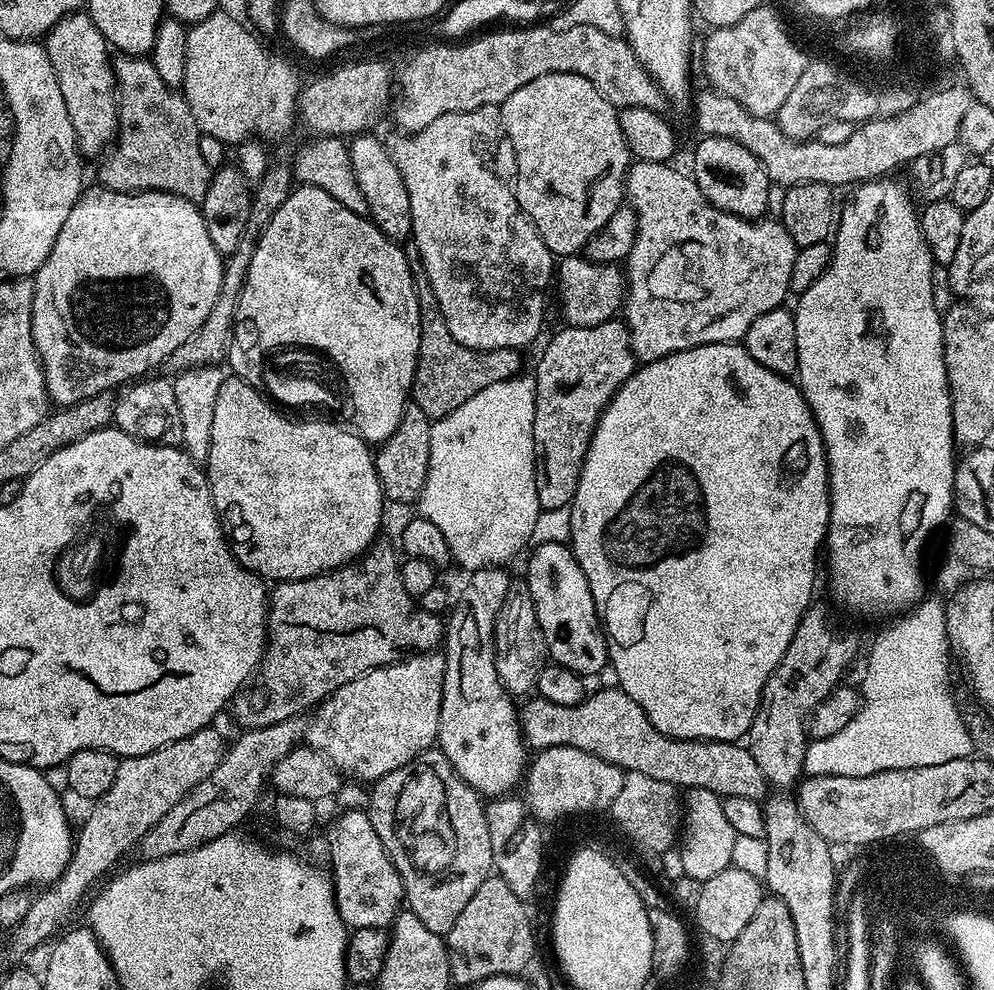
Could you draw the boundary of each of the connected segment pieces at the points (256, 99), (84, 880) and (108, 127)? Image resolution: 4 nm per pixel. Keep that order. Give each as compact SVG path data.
M224 10L214 11L188 29L182 91L201 133L213 135L225 146L249 138L280 136L298 120L302 84L296 81L295 70L286 61L271 56L249 32Z
M209 726L186 738L178 738L178 742L170 742L150 754L125 756L120 760L118 774L114 774L110 790L106 790L106 794L98 797L89 807L92 809L84 825L75 833L72 857L68 859L63 874L53 884L47 885L41 896L33 899L26 918L22 918L19 926L11 931L12 950L16 955L32 952L39 944L47 945L65 927L64 919L80 903L85 903L86 897L93 891L92 883L131 848L133 851L143 836L159 820L166 818L168 811L187 792L194 790L202 778L210 778L226 751L225 741L220 741L214 729Z
M81 10L62 17L48 31L47 36L43 37L42 47L54 70L58 90L62 90L62 102L66 102L81 157L99 157L115 140L118 131L118 85L113 57L108 57L108 41L98 30L98 26L94 26L87 11Z

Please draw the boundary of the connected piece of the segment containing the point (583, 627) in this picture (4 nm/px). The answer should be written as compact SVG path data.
M546 542L545 545L532 548L530 554L532 557L528 560L526 583L530 590L530 598L534 598L538 626L542 626L551 663L566 666L566 670L574 670L585 678L595 677L608 664L608 641L600 622L600 615L596 613L594 598L586 582L586 574L582 574L582 566L578 566L567 543Z

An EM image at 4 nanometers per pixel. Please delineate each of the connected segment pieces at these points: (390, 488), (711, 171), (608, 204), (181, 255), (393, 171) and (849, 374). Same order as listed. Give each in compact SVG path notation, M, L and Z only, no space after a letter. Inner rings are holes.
M411 402L404 408L402 422L398 422L398 430L383 444L375 449L376 473L384 491L385 501L396 504L415 505L420 499L426 474L430 466L430 430L433 421L429 420L418 406Z
M706 136L697 139L696 149L692 152L692 168L690 175L696 181L698 190L718 210L729 212L743 220L759 220L768 208L768 188L770 181L762 162L746 150L746 146L738 146L738 142L730 142L730 138Z
M542 74L526 86L518 86L510 98L498 105L500 127L516 151L516 201L538 230L553 257L575 256L614 218L626 200L624 181L634 157L622 138L618 110L594 86L578 74Z
M103 186L95 187L90 189L89 192L87 190L81 191L80 197L74 202L70 214L66 217L66 222L62 222L62 230L58 230L58 238L54 238L54 246L50 250L46 262L42 262L42 266L37 270L32 280L32 285L34 286L32 337L34 338L36 354L40 357L40 363L44 365L44 385L48 391L48 399L56 406L77 404L86 398L94 398L103 392L112 392L121 386L127 385L129 382L135 381L137 378L143 377L145 374L151 373L148 372L151 368L156 368L159 364L161 367L167 361L168 355L174 350L178 350L178 346L182 346L182 342L186 342L186 338L190 338L190 334L194 334L194 330L198 330L198 326L202 326L202 322L206 322L206 314L210 314L210 310L214 310L214 302L218 302L218 294L222 290L225 257L221 256L218 250L214 250L214 242L210 242L210 234L206 234L206 222L204 221L203 211L193 201L182 198L178 194L170 194L169 192L115 192Z
M357 134L351 137L348 144L350 162L354 170L354 178L358 182L358 190L366 198L368 216L391 240L404 242L412 234L412 215L410 214L410 194L406 194L406 182L402 182L402 174L398 174L398 166L394 166L389 145L384 144L376 134Z
M881 178L878 180L865 180L864 183L855 185L852 201L848 205L843 205L842 211L838 216L838 223L834 228L834 241L831 245L832 259L825 270L817 280L804 292L799 293L800 300L794 307L796 317L796 333L798 334L798 366L794 373L795 379L800 385L800 392L806 398L810 410L814 414L816 424L820 427L820 436L824 439L824 450L828 453L828 497L830 498L830 518L828 519L828 534L826 537L826 552L828 548L828 580L832 583L832 592L836 595L836 600L840 604L845 604L852 612L865 612L868 616L884 616L887 612L891 614L900 614L913 607L913 604L924 594L924 576L920 573L920 551L924 548L924 543L931 538L932 532L936 532L949 523L950 517L954 512L954 493L952 487L956 481L956 466L958 463L957 453L952 453L954 441L952 439L952 391L948 388L948 371L944 365L944 321L942 319L941 309L936 309L936 296L932 293L932 268L934 261L930 250L924 241L924 235L920 229L920 217L918 208L912 205L913 197L909 189L903 188L896 178Z

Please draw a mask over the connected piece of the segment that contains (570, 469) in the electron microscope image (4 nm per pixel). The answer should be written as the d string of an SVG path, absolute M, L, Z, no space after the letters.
M613 318L602 322L598 326L586 326L585 328L569 328L561 327L561 332L556 332L548 340L548 345L544 348L544 353L540 356L540 361L536 364L534 375L536 377L536 405L534 406L534 450L536 451L536 489L538 490L538 502L541 509L550 511L557 510L558 507L567 508L571 505L574 498L574 490L578 490L578 478L580 471L584 465L584 455L588 449L590 438L596 429L596 423L600 421L600 416L604 412L604 408L614 398L614 394L624 383L626 378L630 378L638 367L638 361L632 352L632 343L628 337L628 326L623 319Z

